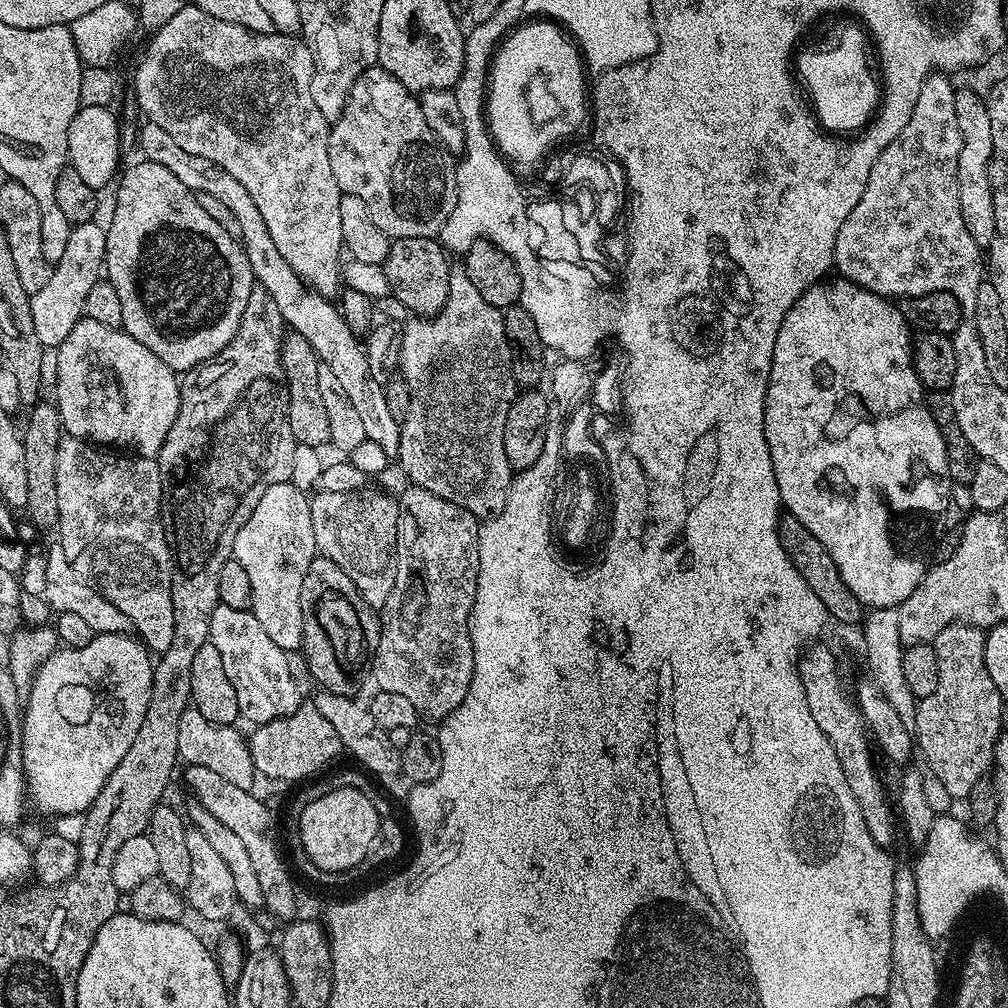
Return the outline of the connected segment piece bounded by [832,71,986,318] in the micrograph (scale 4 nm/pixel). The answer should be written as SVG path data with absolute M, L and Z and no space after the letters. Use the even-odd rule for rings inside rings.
M933 72L922 82L922 88L918 90L918 100L914 102L914 110L910 114L910 122L902 126L902 134L894 142L890 142L878 154L878 162L870 170L870 178L866 182L866 190L862 190L862 198L858 198L858 206L846 214L846 222L842 222L842 230L838 230L838 238L834 242L834 258L832 259L835 271L845 280L857 284L860 288L870 290L874 294L885 298L915 298L928 296L934 292L949 292L960 304L960 311L965 317L972 318L976 314L976 299L978 298L978 286L985 279L986 264L982 259L982 249L976 245L974 238L966 230L966 222L962 222L962 209L958 206L958 154L962 150L962 134L958 134L958 118L954 118L954 98L957 89L947 75L942 72Z

